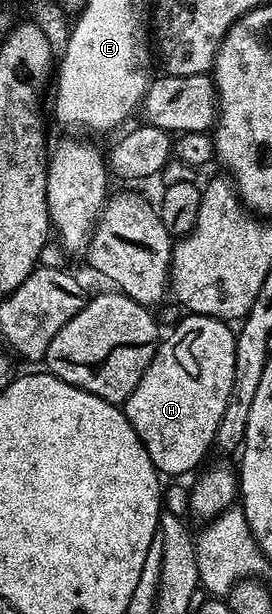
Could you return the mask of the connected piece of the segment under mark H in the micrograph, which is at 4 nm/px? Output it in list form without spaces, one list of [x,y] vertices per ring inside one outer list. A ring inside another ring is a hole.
[[[212,316],[184,317],[174,325],[175,333],[168,340],[160,339],[153,362],[149,362],[141,382],[137,382],[137,390],[122,405],[153,466],[164,477],[171,476],[167,478],[183,478],[186,472],[194,473],[204,463],[233,390],[236,333],[232,325]]]

